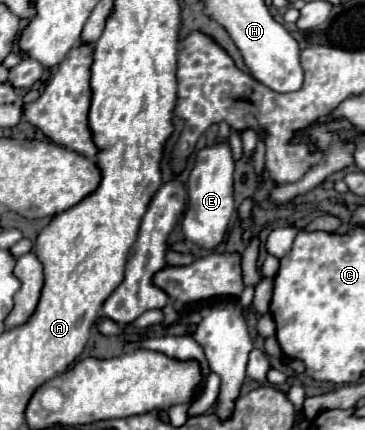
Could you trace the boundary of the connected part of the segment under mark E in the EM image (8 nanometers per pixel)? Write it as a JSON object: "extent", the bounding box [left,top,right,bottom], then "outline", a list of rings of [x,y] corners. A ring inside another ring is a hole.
{"extent":[182,143,234,249],"outline":[[[218,143],[198,151],[196,165],[188,179],[188,207],[182,215],[184,239],[202,247],[216,249],[226,235],[228,221],[234,211],[234,159],[226,143]]]}

